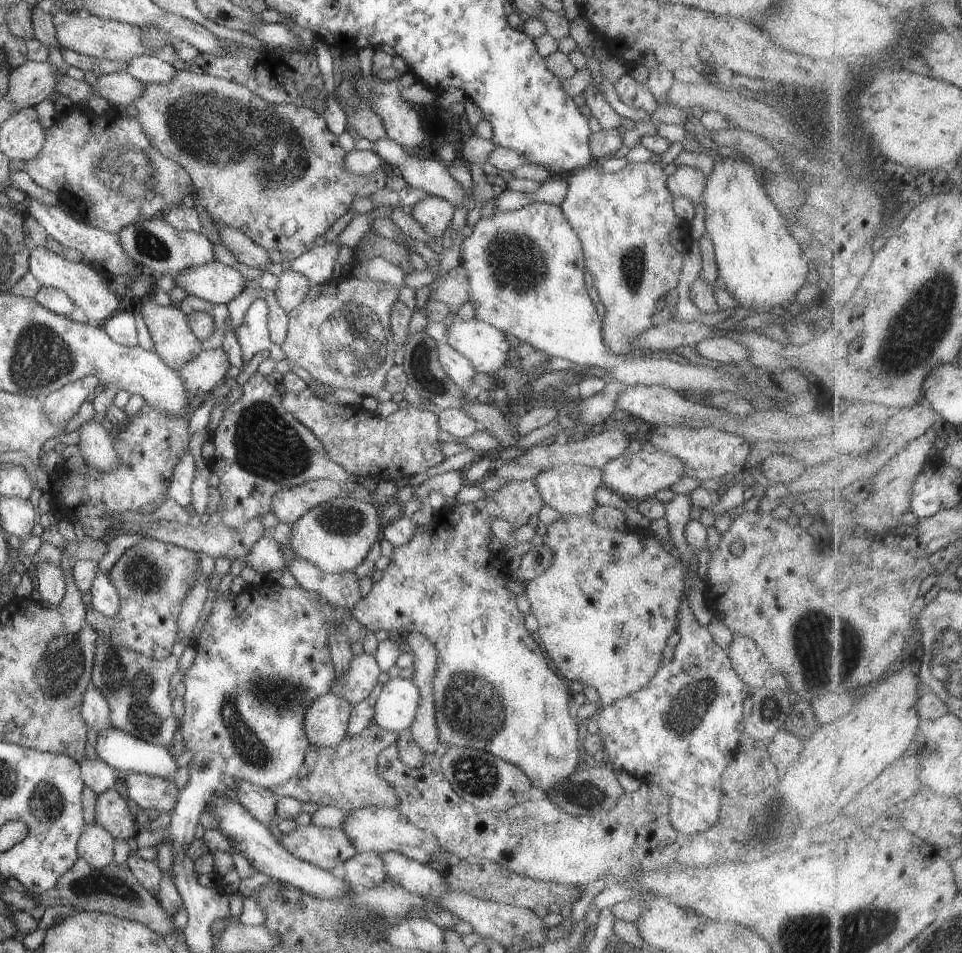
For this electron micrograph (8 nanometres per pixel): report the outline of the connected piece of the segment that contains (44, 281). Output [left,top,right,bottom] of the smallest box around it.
[28,246,120,325]

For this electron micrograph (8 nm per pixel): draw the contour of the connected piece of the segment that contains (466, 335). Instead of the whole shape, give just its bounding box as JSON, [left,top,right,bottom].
[445,319,509,373]

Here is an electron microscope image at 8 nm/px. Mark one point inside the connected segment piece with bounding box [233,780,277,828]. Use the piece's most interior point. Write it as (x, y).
(259, 803)

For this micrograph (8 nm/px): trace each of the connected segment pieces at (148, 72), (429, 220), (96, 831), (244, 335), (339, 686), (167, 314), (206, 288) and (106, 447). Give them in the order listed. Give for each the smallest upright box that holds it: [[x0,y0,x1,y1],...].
[[126,56,177,84],[411,195,455,241],[76,825,114,870],[234,300,272,366],[330,654,380,706],[137,300,200,370],[172,262,252,305],[78,420,119,474]]

